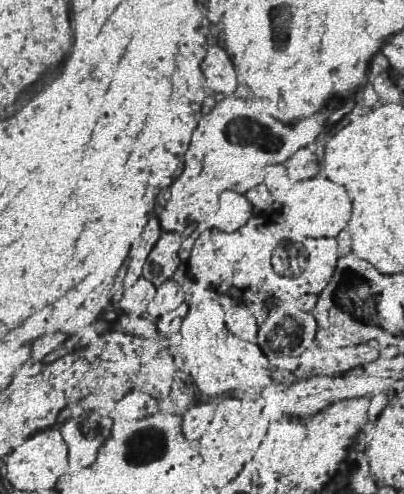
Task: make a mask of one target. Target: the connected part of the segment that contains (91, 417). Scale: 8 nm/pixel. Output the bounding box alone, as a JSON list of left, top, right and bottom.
[60,413,110,471]

